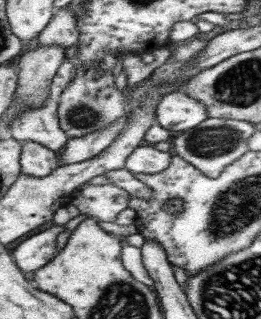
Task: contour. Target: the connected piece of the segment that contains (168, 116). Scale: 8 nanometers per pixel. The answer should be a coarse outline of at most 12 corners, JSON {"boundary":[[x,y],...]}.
{"boundary":[[174,90],[162,96],[157,122],[174,135],[210,118],[206,104]]}

